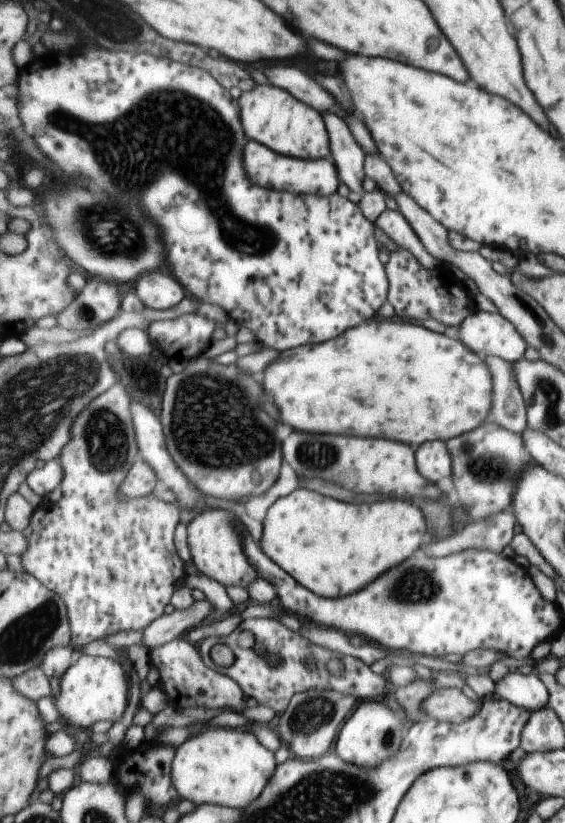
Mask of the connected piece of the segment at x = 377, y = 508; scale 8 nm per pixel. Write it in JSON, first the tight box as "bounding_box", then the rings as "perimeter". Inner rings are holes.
{"bounding_box":[261,487,431,599],"perimeter":[[[301,487],[281,497],[269,507],[264,520],[261,548],[284,571],[319,596],[338,599],[355,594],[371,582],[375,582],[387,570],[403,564],[407,558],[415,555],[426,539],[425,513],[412,499],[425,501],[431,498],[411,498],[397,494],[394,496],[395,498],[370,504],[351,504],[327,498],[323,494],[317,494],[313,489]]]}

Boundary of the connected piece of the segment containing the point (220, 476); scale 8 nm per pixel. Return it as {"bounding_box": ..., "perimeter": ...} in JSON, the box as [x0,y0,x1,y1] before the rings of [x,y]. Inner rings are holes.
{"bounding_box":[160,356,283,503],"perimeter":[[[199,356],[191,360],[180,373],[173,373],[168,378],[164,396],[160,419],[171,456],[204,495],[245,503],[252,496],[271,490],[283,477],[283,442],[277,438],[277,422],[261,406],[265,390],[251,373],[244,372],[236,363],[221,365],[213,359]]]}

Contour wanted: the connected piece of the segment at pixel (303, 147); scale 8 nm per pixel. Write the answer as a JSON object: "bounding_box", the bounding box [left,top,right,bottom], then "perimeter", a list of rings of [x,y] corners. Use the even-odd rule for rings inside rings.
{"bounding_box":[239,84,331,159],"perimeter":[[[259,84],[251,92],[242,92],[239,97],[242,123],[250,139],[260,142],[275,152],[300,159],[331,158],[331,140],[325,128],[323,116],[297,100],[283,88],[271,84]]]}

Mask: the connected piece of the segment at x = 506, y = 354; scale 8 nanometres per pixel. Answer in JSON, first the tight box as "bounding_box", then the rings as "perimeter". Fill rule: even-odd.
{"bounding_box":[457,310,528,364],"perimeter":[[[477,310],[464,320],[457,334],[472,352],[485,358],[498,356],[513,364],[523,358],[527,350],[528,341],[516,325],[499,312]]]}

